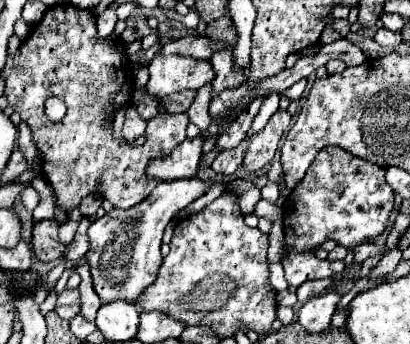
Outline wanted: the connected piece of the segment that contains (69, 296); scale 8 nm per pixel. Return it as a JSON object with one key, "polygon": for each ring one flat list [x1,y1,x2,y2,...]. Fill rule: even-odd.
{"polygon":[[64,289,58,295,58,305,74,305,80,303,80,289]]}

